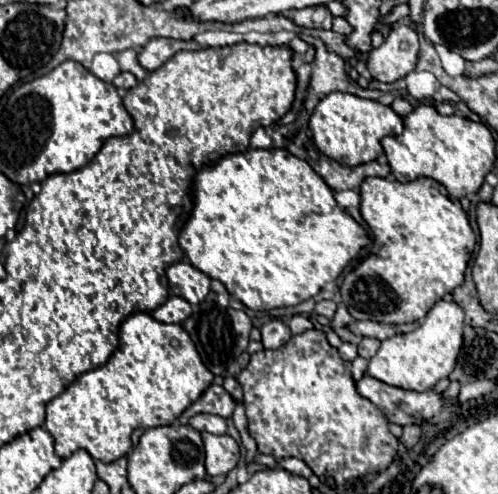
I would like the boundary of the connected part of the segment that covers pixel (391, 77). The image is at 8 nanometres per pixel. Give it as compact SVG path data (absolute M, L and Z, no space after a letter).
M393 26L385 42L377 48L371 50L367 58L367 70L371 72L373 80L379 82L395 82L399 78L405 78L417 64L417 52L419 52L419 36L411 26Z

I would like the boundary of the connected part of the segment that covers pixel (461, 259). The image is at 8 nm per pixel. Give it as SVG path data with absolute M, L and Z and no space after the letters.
M387 178L363 180L359 210L373 236L377 236L375 240L387 242L387 246L373 256L377 260L365 260L357 270L347 274L341 284L343 304L355 320L375 320L383 324L417 322L427 316L427 312L433 308L433 304L437 304L437 300L463 284L463 274L475 250L475 234L461 204L453 202L443 192L443 186L439 182L431 178L419 178L409 184Z

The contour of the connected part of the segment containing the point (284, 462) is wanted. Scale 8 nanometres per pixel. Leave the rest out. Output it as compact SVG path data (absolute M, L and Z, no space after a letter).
M281 458L281 460L277 460L277 468L283 468L287 472L303 476L303 478L309 478L313 474L313 470L299 458Z

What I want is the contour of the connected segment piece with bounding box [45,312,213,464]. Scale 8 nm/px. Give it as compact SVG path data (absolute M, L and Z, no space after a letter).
M137 312L121 324L119 346L113 356L103 366L77 376L63 394L47 404L45 428L55 438L55 452L59 458L65 460L77 450L87 450L91 458L109 464L131 450L131 434L135 428L173 424L193 402L201 398L211 382L213 374L203 366L193 340L189 340L189 334L181 324L163 324L147 312Z

